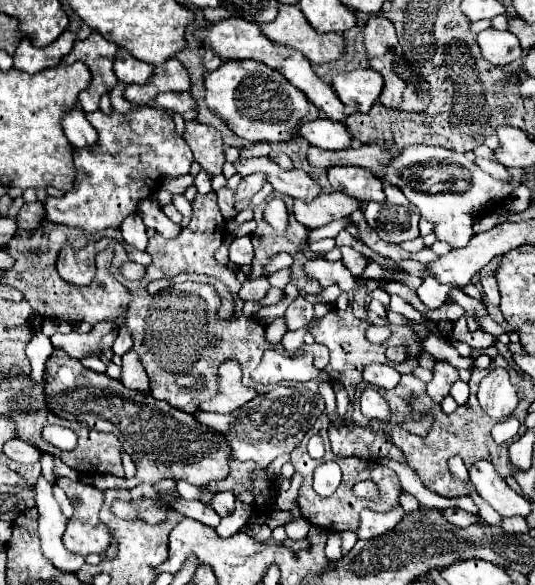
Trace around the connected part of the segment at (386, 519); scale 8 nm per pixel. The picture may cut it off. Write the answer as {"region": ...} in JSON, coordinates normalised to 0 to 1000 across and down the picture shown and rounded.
{"region":[[[738,865],[727,875],[697,875],[697,872],[675,872],[675,896],[667,903],[667,920],[671,923],[690,923],[701,916],[712,916],[738,903],[746,889],[753,885],[753,868]]]}

